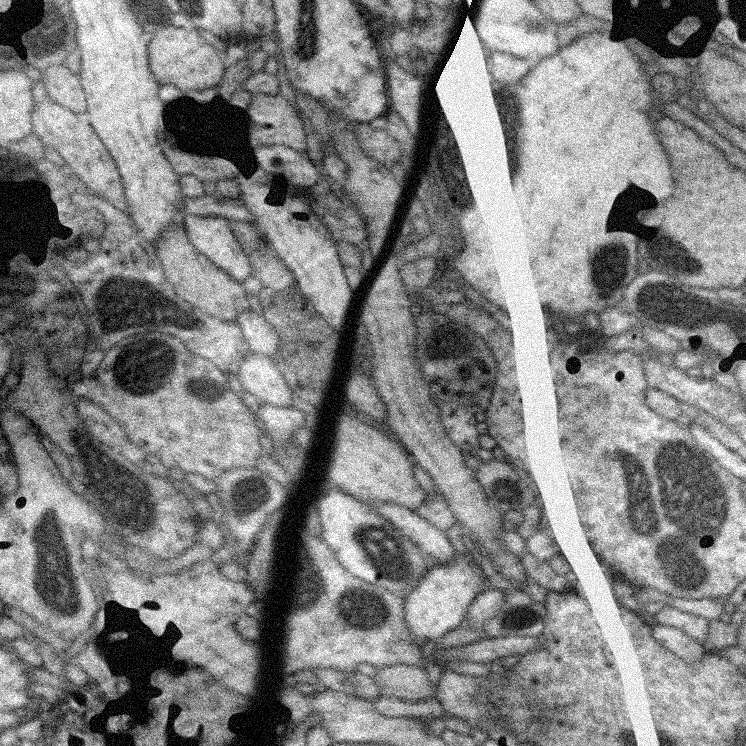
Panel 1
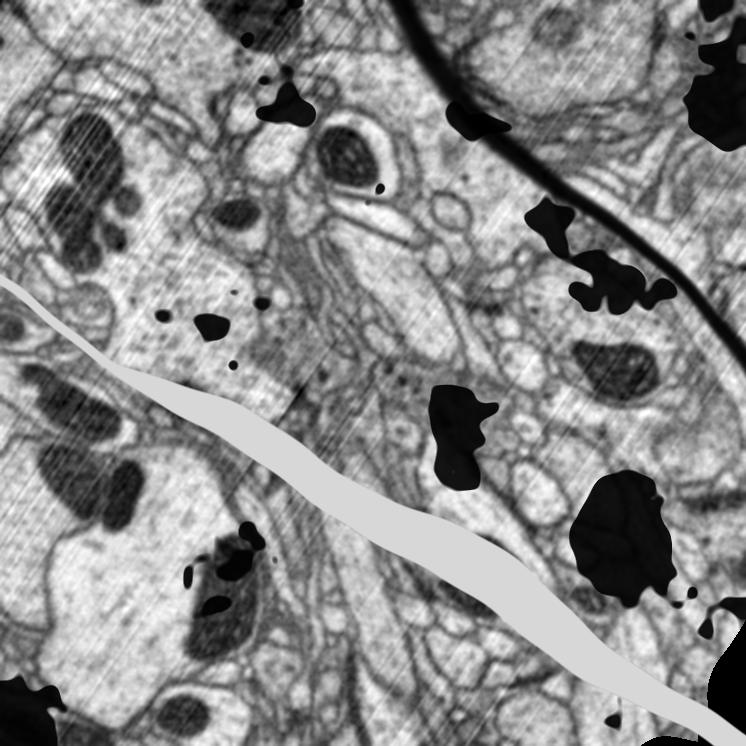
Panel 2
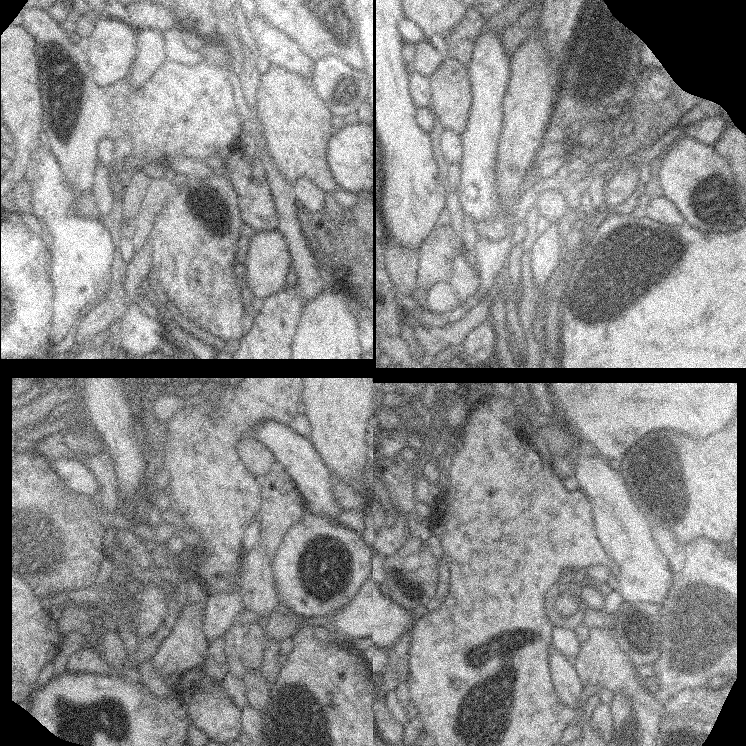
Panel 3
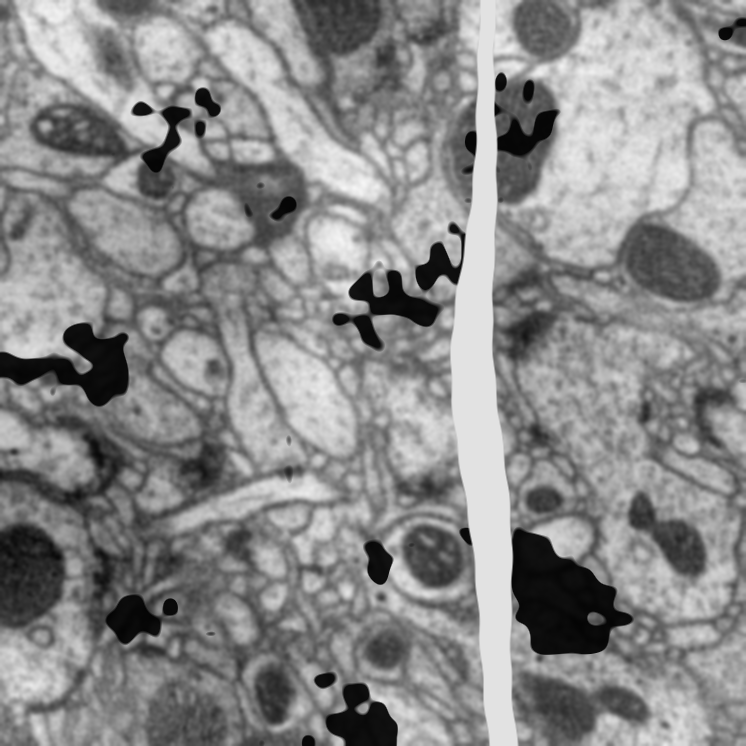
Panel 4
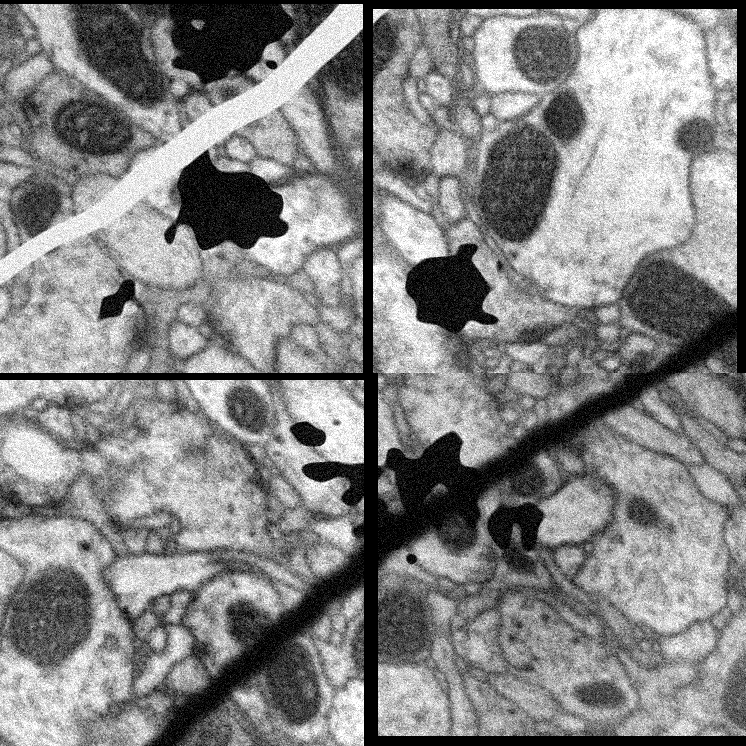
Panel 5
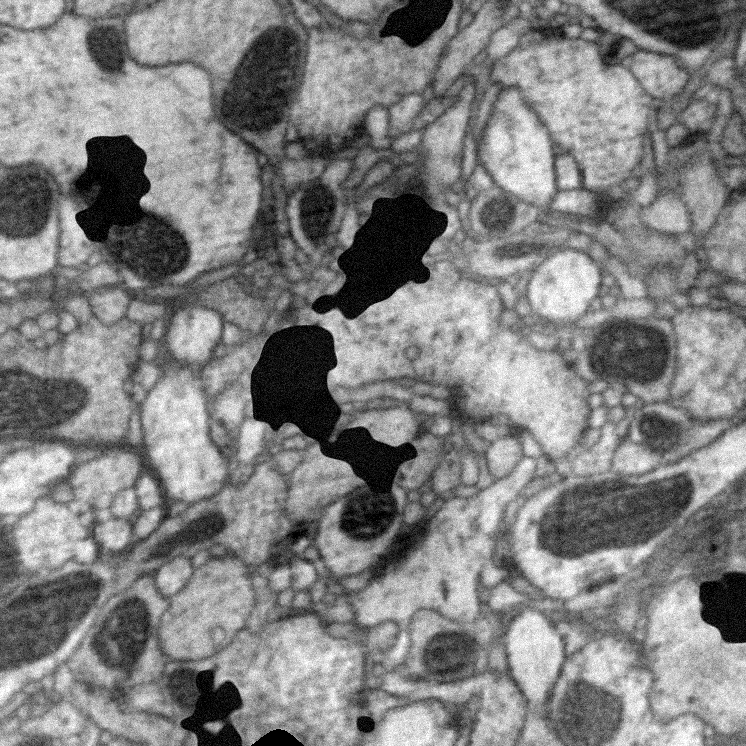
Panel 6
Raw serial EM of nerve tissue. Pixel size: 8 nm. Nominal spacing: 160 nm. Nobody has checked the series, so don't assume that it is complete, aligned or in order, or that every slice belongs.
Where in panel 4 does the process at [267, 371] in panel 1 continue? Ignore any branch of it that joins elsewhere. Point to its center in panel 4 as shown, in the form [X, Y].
[197, 360]

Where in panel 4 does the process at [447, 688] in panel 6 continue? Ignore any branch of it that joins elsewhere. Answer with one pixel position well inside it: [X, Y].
[36, 562]

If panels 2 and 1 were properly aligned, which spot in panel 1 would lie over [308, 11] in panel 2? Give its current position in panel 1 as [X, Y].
[449, 704]

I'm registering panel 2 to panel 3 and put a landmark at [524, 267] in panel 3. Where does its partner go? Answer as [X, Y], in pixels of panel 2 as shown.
[307, 551]

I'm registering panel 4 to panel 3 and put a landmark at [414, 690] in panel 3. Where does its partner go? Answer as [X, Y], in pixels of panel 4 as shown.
[618, 581]

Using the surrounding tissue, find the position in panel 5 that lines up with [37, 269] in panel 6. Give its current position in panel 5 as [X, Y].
[481, 68]

